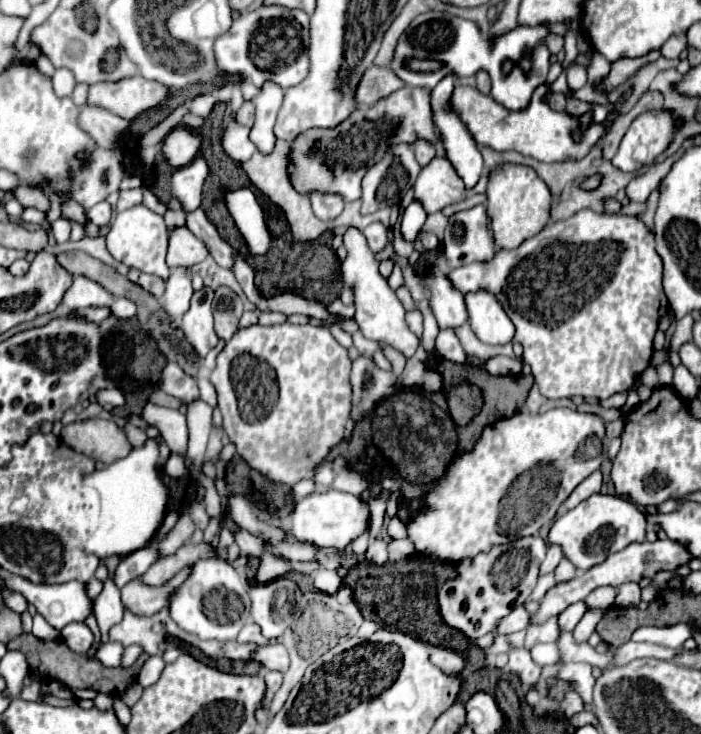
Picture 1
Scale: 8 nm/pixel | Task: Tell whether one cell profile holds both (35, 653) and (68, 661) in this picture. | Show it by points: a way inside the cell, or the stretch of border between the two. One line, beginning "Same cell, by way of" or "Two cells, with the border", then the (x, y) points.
Same cell, by way of (51, 660)

